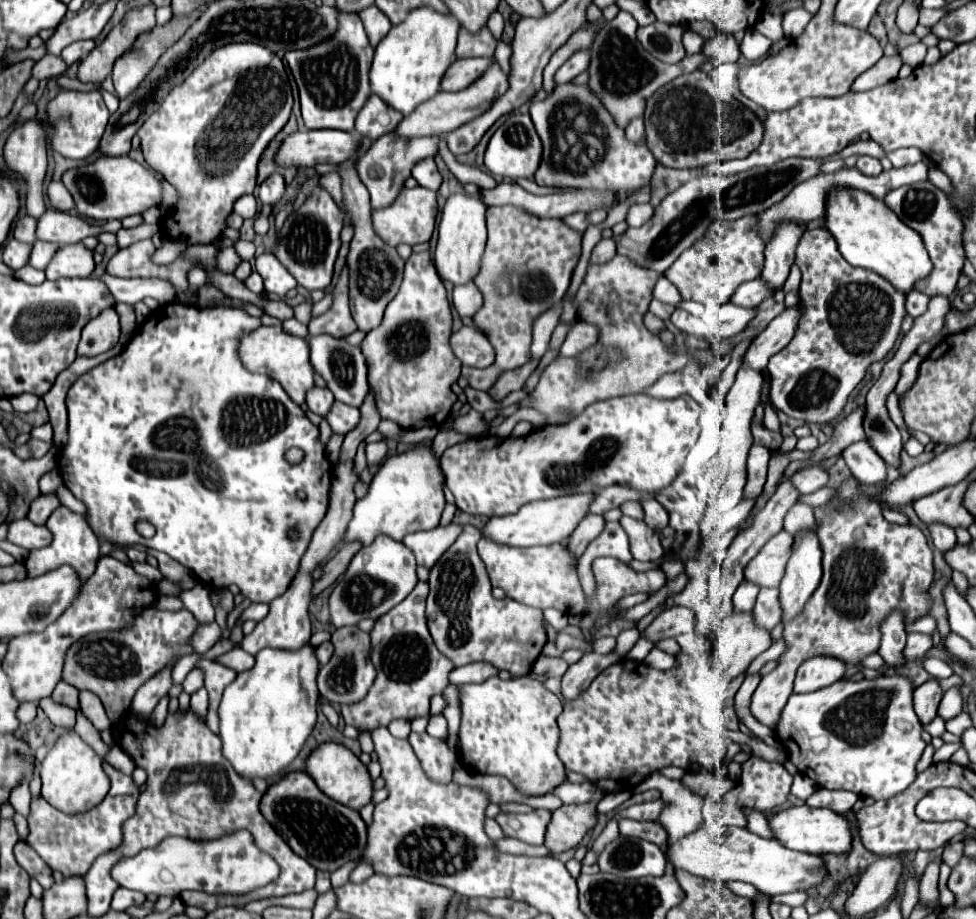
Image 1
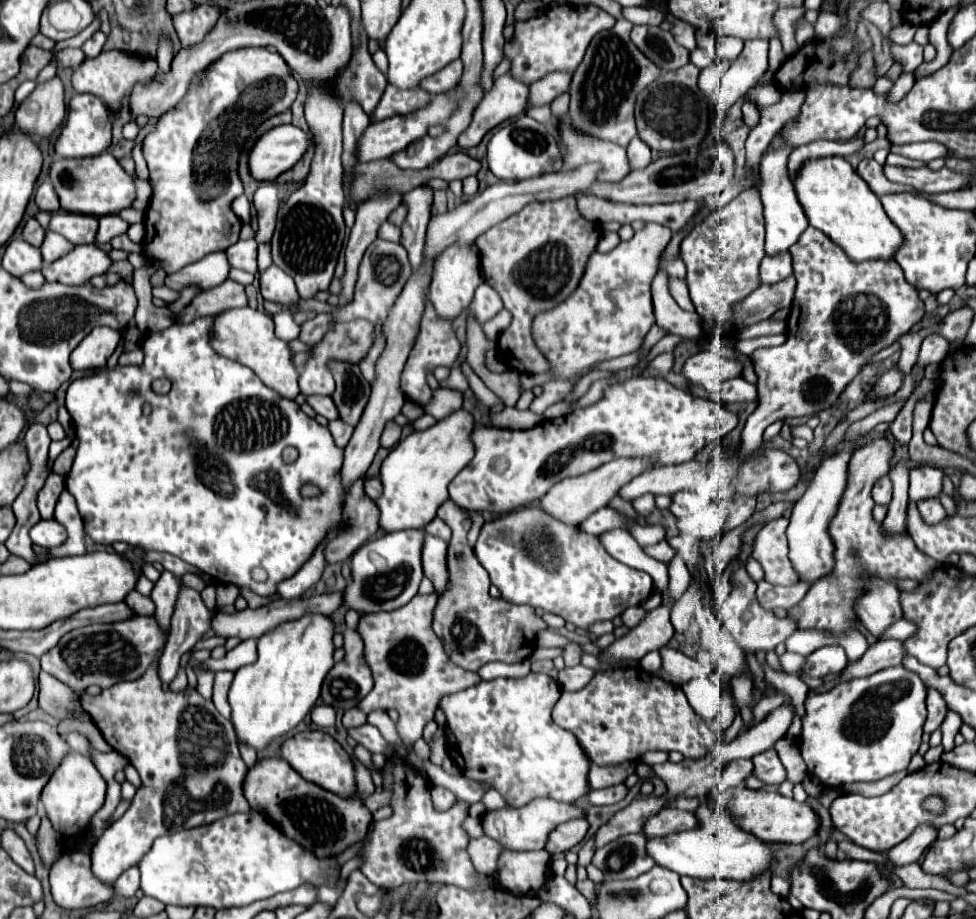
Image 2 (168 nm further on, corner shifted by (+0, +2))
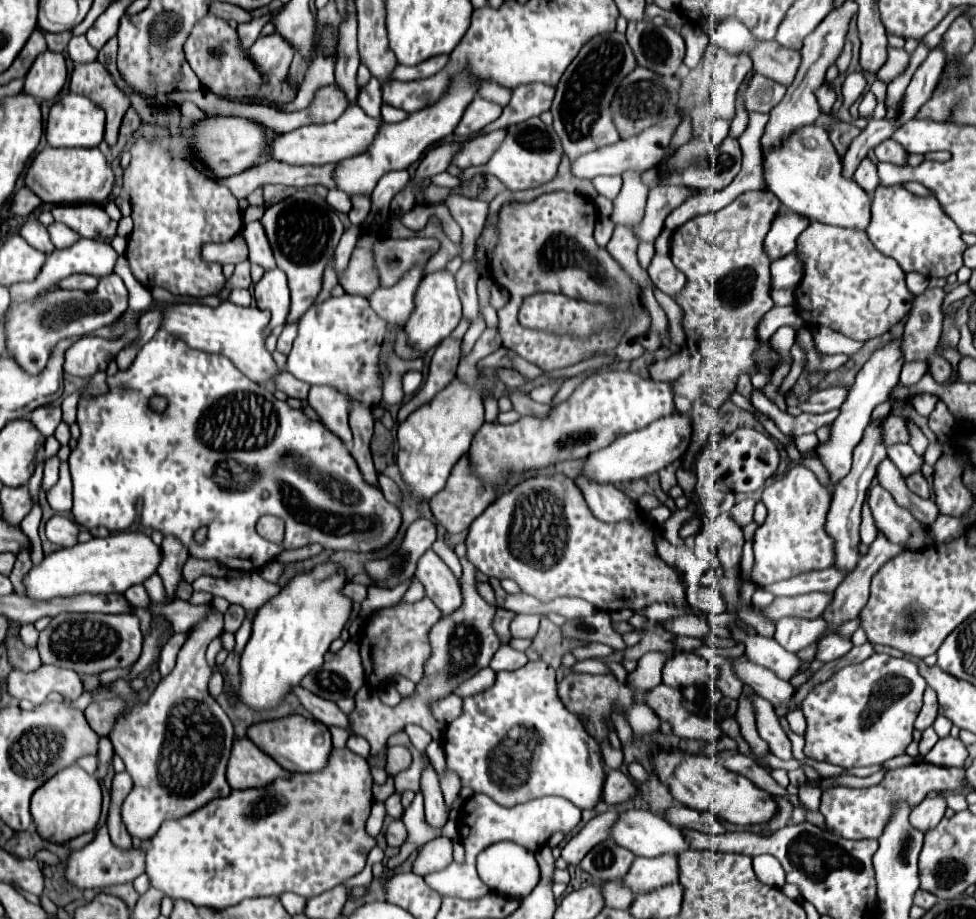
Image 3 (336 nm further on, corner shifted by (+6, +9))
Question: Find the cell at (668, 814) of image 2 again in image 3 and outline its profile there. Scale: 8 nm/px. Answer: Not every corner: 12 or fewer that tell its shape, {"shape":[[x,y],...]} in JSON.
{"shape":[[687,806],[669,808],[675,826],[723,834],[723,824],[709,812]]}

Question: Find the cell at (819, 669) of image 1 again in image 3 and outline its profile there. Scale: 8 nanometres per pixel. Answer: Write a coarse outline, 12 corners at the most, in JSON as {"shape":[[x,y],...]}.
{"shape":[[829,634],[819,644],[817,660],[837,660],[853,648],[851,638]]}

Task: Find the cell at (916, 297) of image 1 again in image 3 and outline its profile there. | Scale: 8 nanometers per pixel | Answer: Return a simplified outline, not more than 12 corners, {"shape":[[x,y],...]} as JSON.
{"shape":[[919,272],[905,276],[907,288],[921,294],[927,288],[927,278]]}

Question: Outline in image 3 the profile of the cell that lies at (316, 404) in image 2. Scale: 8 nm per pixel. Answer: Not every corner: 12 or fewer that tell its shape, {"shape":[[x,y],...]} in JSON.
{"shape":[[281,370],[273,388],[305,400],[309,384]]}

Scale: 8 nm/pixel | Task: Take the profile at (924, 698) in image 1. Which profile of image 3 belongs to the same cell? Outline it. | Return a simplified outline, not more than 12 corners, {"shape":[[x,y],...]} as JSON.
{"shape":[[927,688],[915,728],[929,728],[937,718],[935,692]]}

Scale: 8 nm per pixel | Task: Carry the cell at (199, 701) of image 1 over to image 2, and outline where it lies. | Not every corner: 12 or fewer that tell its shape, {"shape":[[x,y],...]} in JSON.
{"shape":[[197,673],[197,691],[211,699],[213,673]]}

